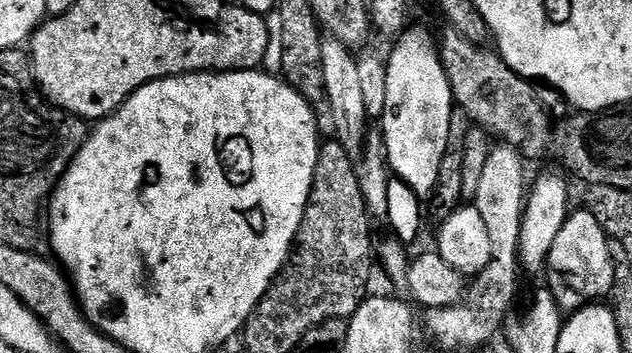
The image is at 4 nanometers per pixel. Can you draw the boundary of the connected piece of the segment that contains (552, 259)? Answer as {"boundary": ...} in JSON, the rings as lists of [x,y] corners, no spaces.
{"boundary":[[[587,208],[574,209],[563,228],[559,228],[559,236],[555,236],[555,244],[551,244],[549,253],[547,288],[555,296],[562,311],[581,310],[584,306],[610,297],[613,272],[608,242],[604,228]]]}

